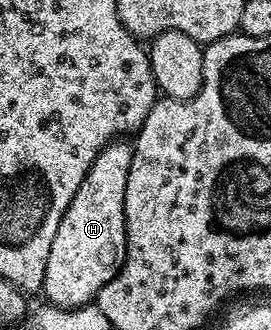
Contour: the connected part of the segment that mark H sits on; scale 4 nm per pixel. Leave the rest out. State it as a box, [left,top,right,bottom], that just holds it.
[42,141,132,310]

